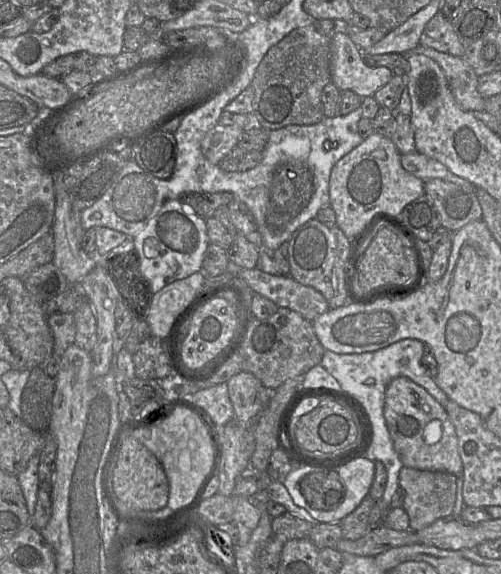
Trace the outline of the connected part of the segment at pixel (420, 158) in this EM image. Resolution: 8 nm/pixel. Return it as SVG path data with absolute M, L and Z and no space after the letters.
M417 151L408 154L401 154L400 161L402 167L408 173L421 179L422 181L439 178L455 183L464 189L474 189L475 192L475 186L469 181L453 174L441 162L427 157L426 155L423 155Z

